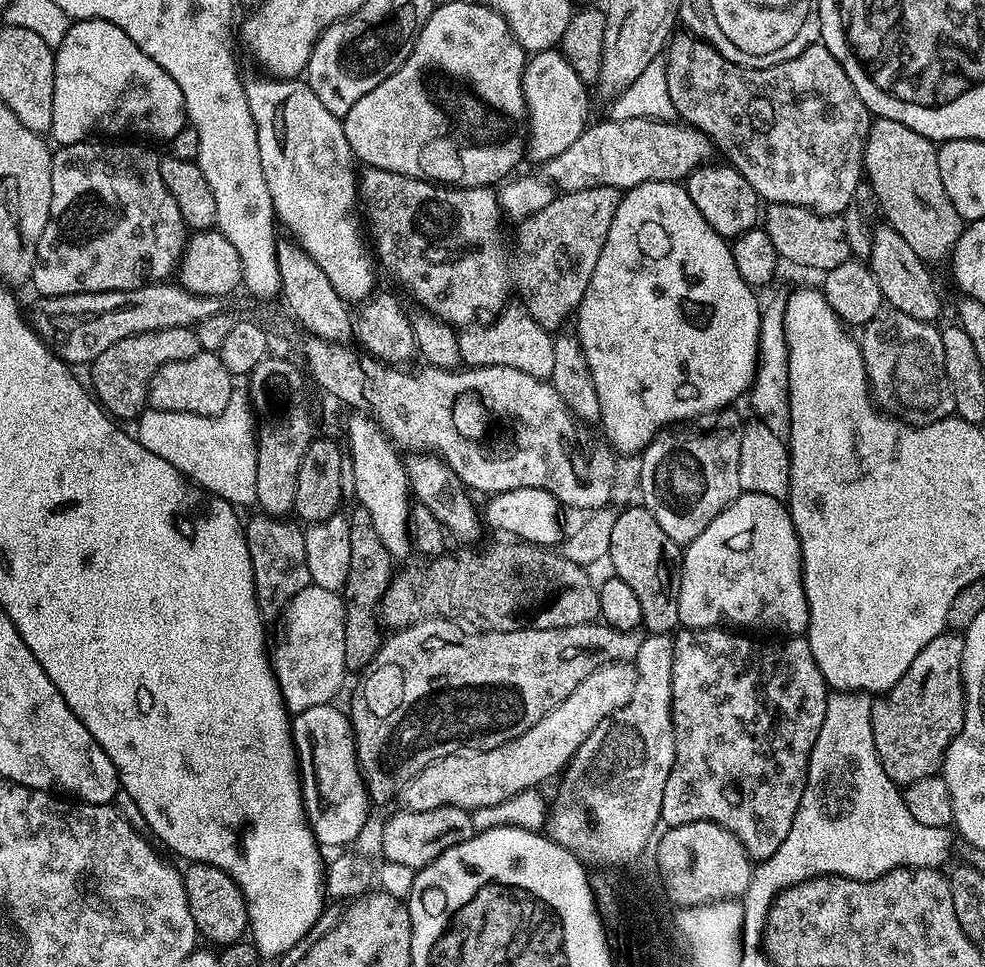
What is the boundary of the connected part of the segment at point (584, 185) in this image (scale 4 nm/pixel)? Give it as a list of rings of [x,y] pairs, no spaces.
[[[611,118],[605,120],[605,124],[593,123],[585,128],[584,133],[567,150],[562,150],[562,154],[558,154],[553,160],[547,161],[543,165],[543,179],[554,182],[555,187],[561,193],[577,192],[598,186],[614,186],[621,190],[627,190],[651,180],[683,181],[694,169],[700,167],[701,164],[709,163],[713,159],[714,145],[712,141],[709,140],[705,132],[700,132],[697,128],[685,126],[680,122],[643,120],[642,118],[622,121]]]

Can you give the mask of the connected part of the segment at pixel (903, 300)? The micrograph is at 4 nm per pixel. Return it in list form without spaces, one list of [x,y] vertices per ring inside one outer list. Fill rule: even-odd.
[[[881,223],[881,228],[873,227],[871,238],[872,246],[866,260],[874,276],[878,278],[884,304],[889,309],[910,314],[910,318],[939,321],[940,292],[932,281],[933,269],[920,260],[918,254],[914,254],[914,250],[910,250],[906,238],[902,238],[902,234],[895,232],[888,223]]]

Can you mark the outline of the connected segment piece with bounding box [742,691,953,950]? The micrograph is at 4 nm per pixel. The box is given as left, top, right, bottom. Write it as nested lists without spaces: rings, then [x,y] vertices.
[[[833,691],[826,702],[826,718],[822,718],[822,730],[818,730],[818,738],[814,742],[814,750],[810,754],[808,763],[808,777],[802,794],[802,802],[798,806],[798,814],[794,814],[794,826],[790,826],[790,834],[786,834],[786,842],[774,850],[770,858],[759,861],[752,872],[752,881],[747,892],[742,897],[744,907],[744,932],[743,943],[745,949],[756,950],[761,947],[764,938],[764,928],[768,925],[768,912],[772,909],[772,902],[776,895],[785,892],[795,884],[801,884],[807,880],[814,880],[817,876],[845,876],[851,880],[876,880],[879,876],[885,876],[895,868],[940,868],[943,860],[947,858],[948,851],[952,848],[953,833],[948,828],[931,828],[922,826],[910,810],[906,810],[904,793],[897,784],[886,774],[882,762],[878,758],[878,750],[874,746],[874,730],[872,729],[872,705],[873,701],[863,692],[837,692]]]

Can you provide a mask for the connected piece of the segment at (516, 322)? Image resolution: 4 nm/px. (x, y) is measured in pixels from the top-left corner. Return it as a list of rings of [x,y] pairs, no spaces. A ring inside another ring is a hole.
[[[509,303],[491,322],[483,326],[468,326],[457,335],[458,350],[461,361],[465,365],[478,367],[510,366],[522,370],[524,374],[547,381],[554,370],[554,336],[549,329],[544,328],[519,303]]]

